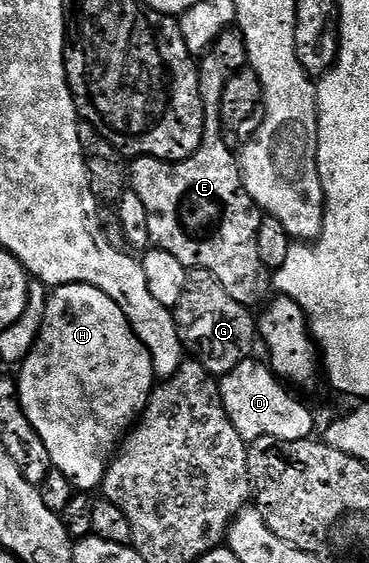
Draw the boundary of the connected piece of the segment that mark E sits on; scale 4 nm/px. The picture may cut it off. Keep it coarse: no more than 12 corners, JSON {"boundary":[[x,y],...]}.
{"boundary":[[240,31],[199,61],[205,137],[185,161],[138,157],[149,240],[261,307],[263,214],[221,138]]}

